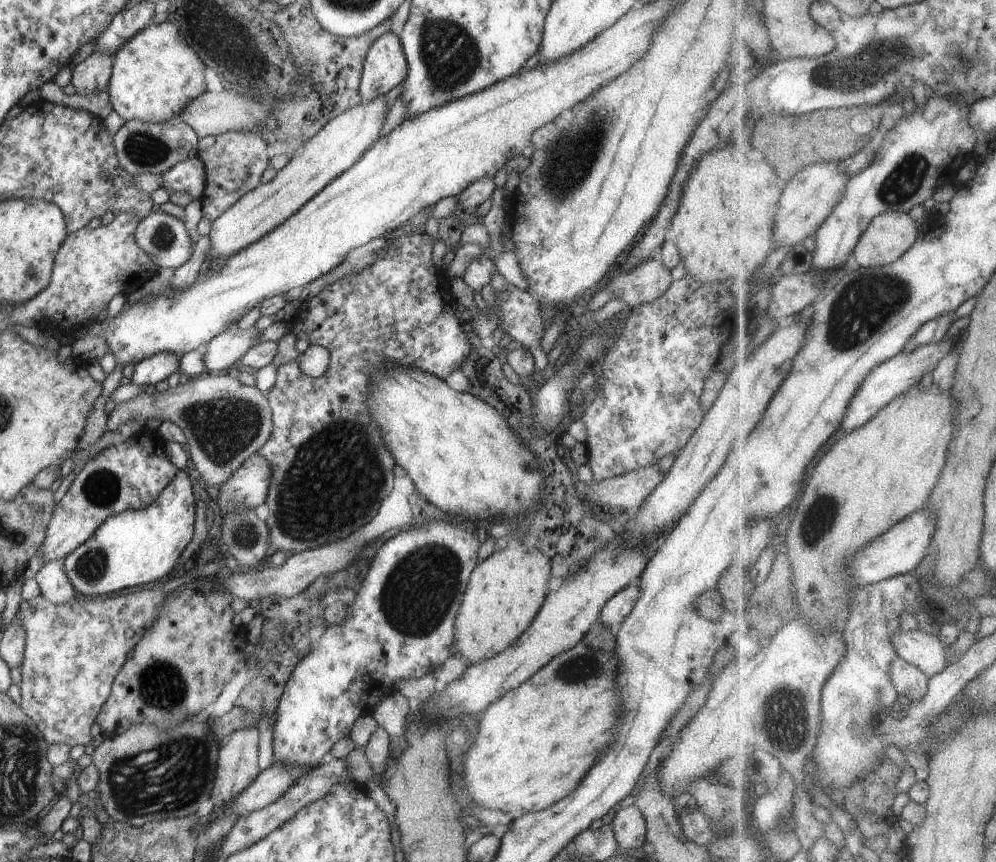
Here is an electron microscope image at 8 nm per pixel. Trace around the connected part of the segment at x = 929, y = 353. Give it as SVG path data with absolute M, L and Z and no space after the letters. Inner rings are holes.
M944 340L944 342L938 342L938 344L928 344L928 346L922 346L922 348L918 347L910 354L902 352L895 358L888 360L888 363L877 367L871 373L871 376L864 380L860 392L856 394L856 399L852 400L848 415L844 418L842 429L844 432L841 434L856 431L858 428L864 427L868 422L871 422L884 408L890 406L896 398L900 398L902 394L910 392L912 388L921 384L924 376L934 373L936 368L940 366L940 362L948 354L952 354L952 350L954 350L954 344L950 340Z

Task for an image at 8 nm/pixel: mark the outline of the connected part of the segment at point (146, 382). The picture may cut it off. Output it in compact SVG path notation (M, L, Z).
M158 352L150 358L138 362L134 368L134 374L129 380L142 388L156 387L158 382L168 379L168 376L179 366L181 356L178 354L168 354L168 352Z

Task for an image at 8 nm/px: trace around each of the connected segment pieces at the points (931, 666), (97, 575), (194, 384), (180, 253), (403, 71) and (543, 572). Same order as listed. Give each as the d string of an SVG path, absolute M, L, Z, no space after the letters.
M900 628L892 638L900 657L919 666L929 677L942 674L948 668L946 646L939 635L928 634L920 629Z
M180 470L172 484L149 506L129 509L104 520L96 532L64 560L66 576L76 593L101 596L164 581L194 536L196 500L192 485L187 470Z
M205 372L196 378L182 379L176 388L170 387L166 392L156 390L154 393L142 389L132 399L115 404L115 408L108 412L106 425L108 431L117 431L131 420L145 424L149 419L155 418L158 418L161 424L170 421L184 431L190 466L196 468L201 482L204 482L205 487L213 493L217 493L222 484L226 484L250 456L257 454L268 442L273 428L272 412L266 393L260 392L256 387L242 384L227 373L220 375Z
M163 211L152 212L140 220L134 238L158 268L176 270L192 256L192 242L185 222Z
M388 32L376 40L364 58L360 96L364 102L385 96L408 76L408 62L398 34Z
M521 545L516 549L501 548L496 550L472 570L468 587L458 616L456 616L456 640L452 644L453 656L460 656L469 666L482 660L489 660L505 650L520 638L538 615L548 595L548 578L552 564L541 551Z

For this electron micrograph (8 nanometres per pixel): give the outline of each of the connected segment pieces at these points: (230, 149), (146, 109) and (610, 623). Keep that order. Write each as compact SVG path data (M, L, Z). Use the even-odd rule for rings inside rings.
M229 131L199 140L196 157L202 160L206 170L205 188L200 199L202 214L206 220L213 222L244 194L263 183L262 174L270 167L267 148L265 138L252 132Z
M166 21L158 25L151 22L144 30L140 30L130 40L126 40L114 54L112 75L107 88L113 111L126 121L142 120L142 122L160 123L177 120L178 114L188 106L190 100L207 92L206 70L204 62L186 44L182 30L174 22Z
M630 584L612 596L600 610L600 624L606 628L618 630L622 622L632 613L636 600L640 598L640 586Z

